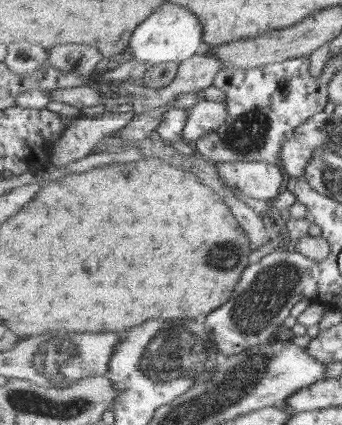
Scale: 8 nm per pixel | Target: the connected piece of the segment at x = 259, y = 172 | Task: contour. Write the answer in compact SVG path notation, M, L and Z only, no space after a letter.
M233 161L218 163L217 167L223 182L252 199L271 201L281 194L285 184L283 170L276 163Z

